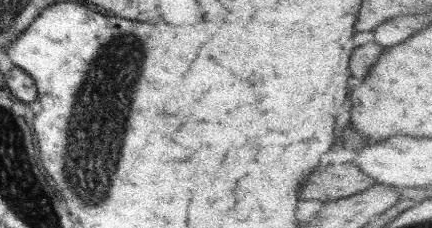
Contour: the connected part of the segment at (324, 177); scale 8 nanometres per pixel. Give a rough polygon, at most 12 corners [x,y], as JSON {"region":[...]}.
{"region":[[324,161],[299,189],[299,199],[327,203],[374,185],[352,163]]}

